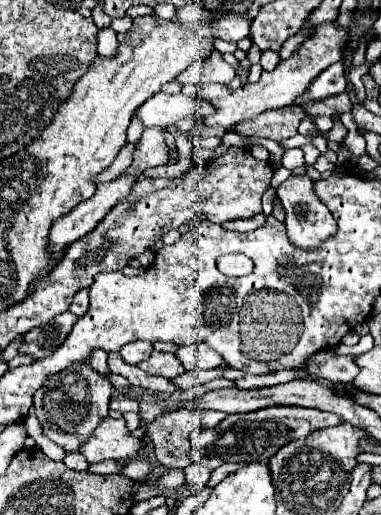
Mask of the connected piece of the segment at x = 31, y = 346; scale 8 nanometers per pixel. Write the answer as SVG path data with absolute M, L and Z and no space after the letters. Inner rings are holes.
M65 311L63 315L51 319L51 323L35 327L35 331L29 331L23 337L23 343L19 345L19 355L31 355L35 361L49 357L67 339L75 321L77 317L71 311Z

